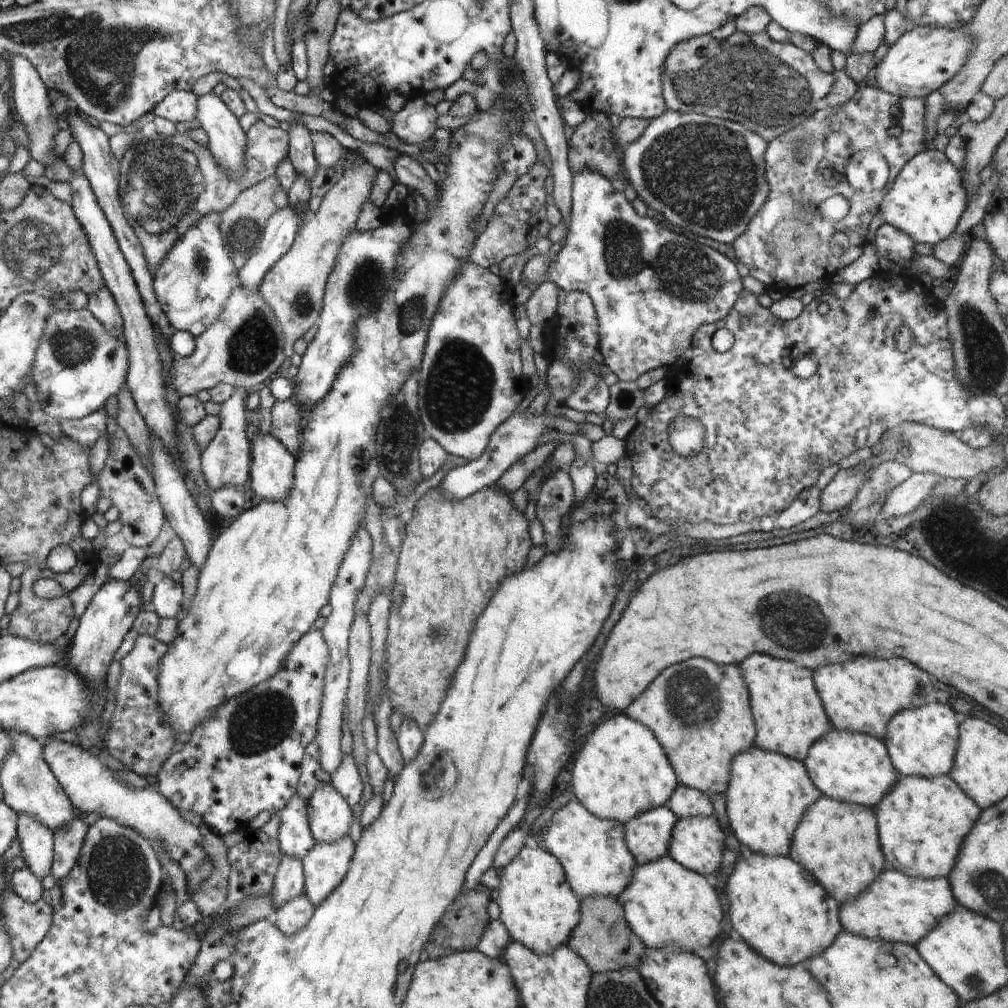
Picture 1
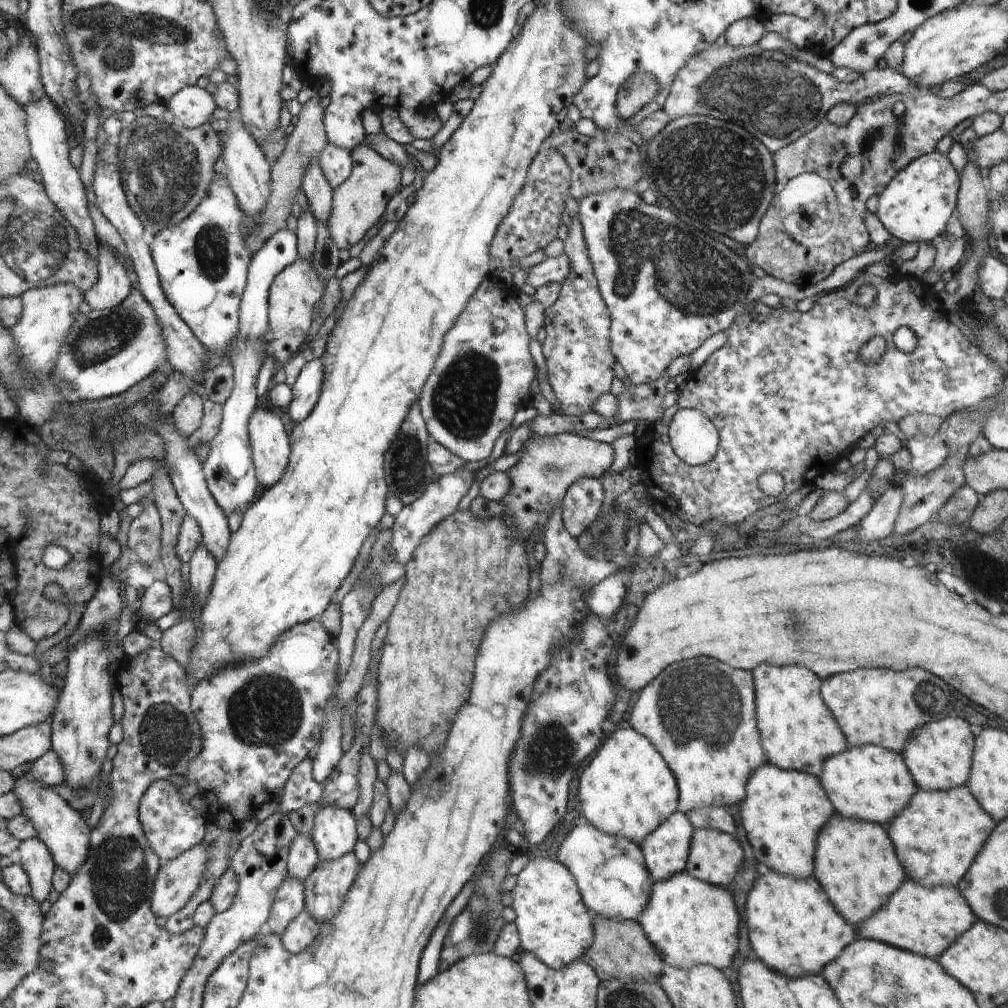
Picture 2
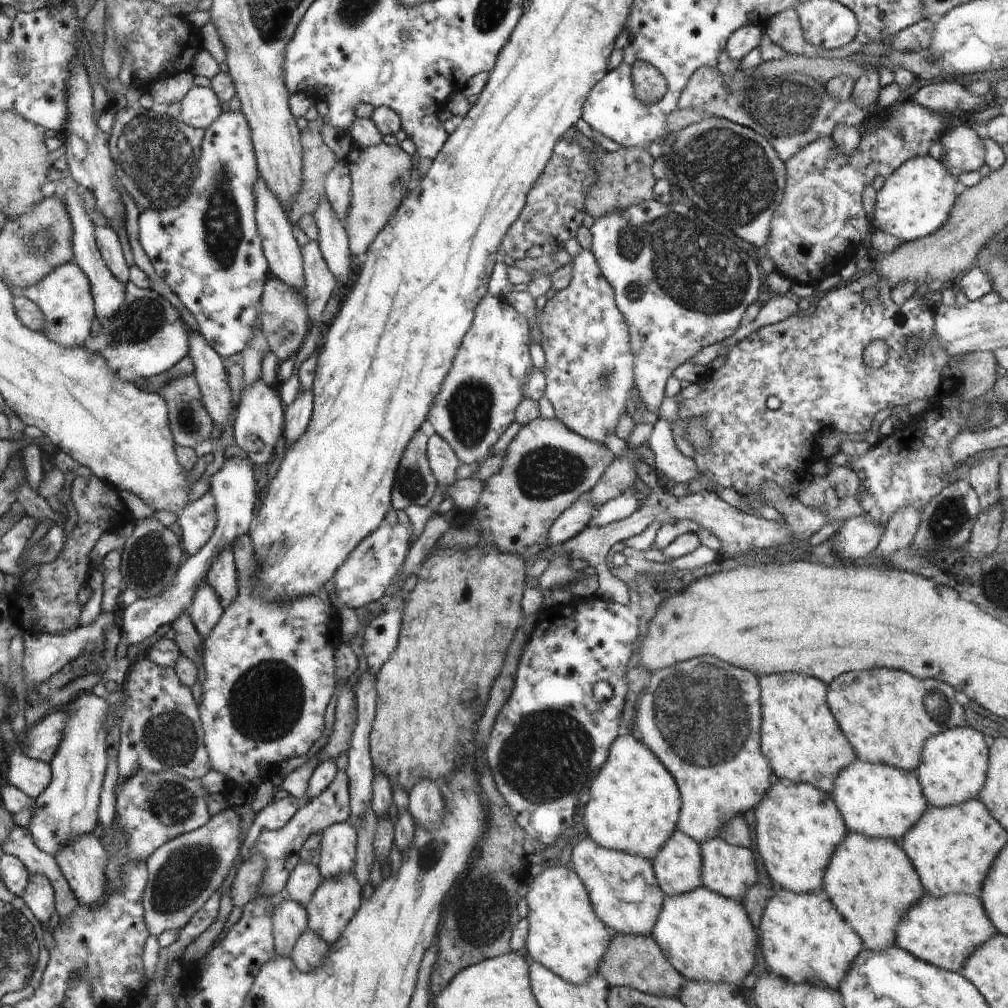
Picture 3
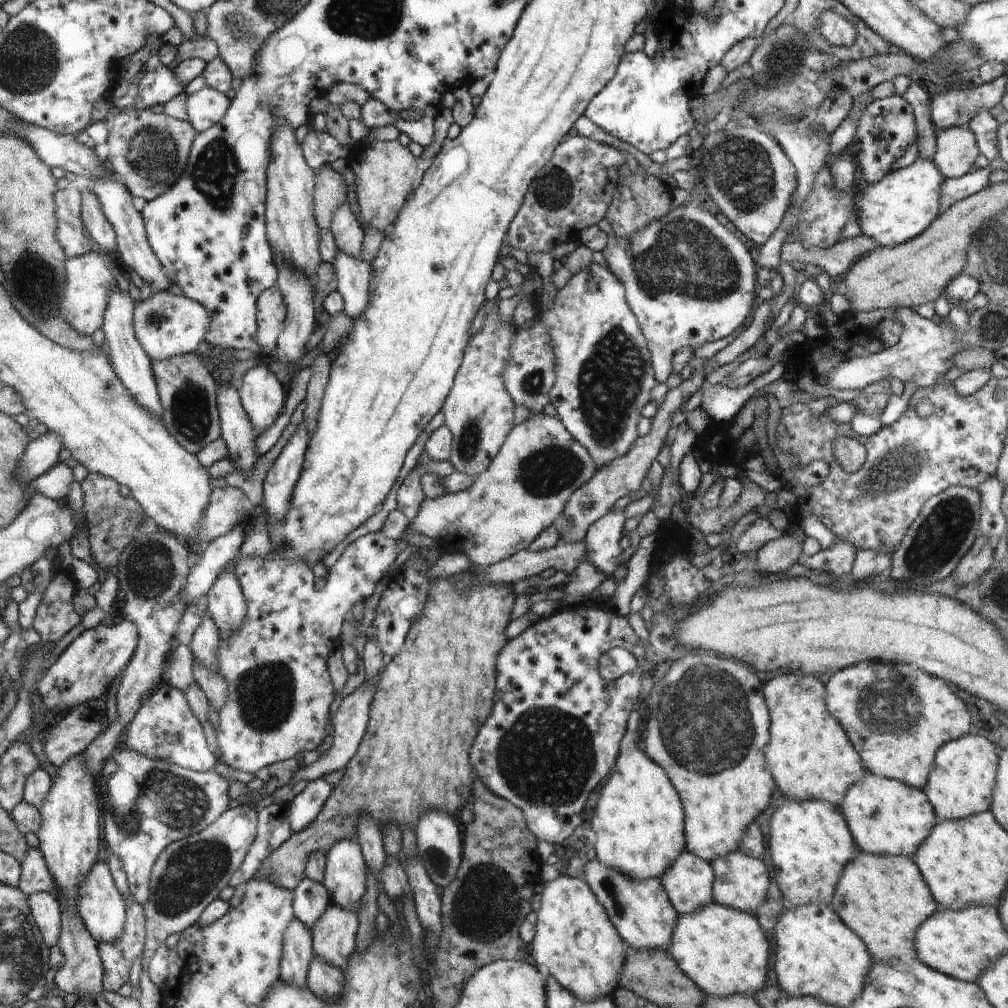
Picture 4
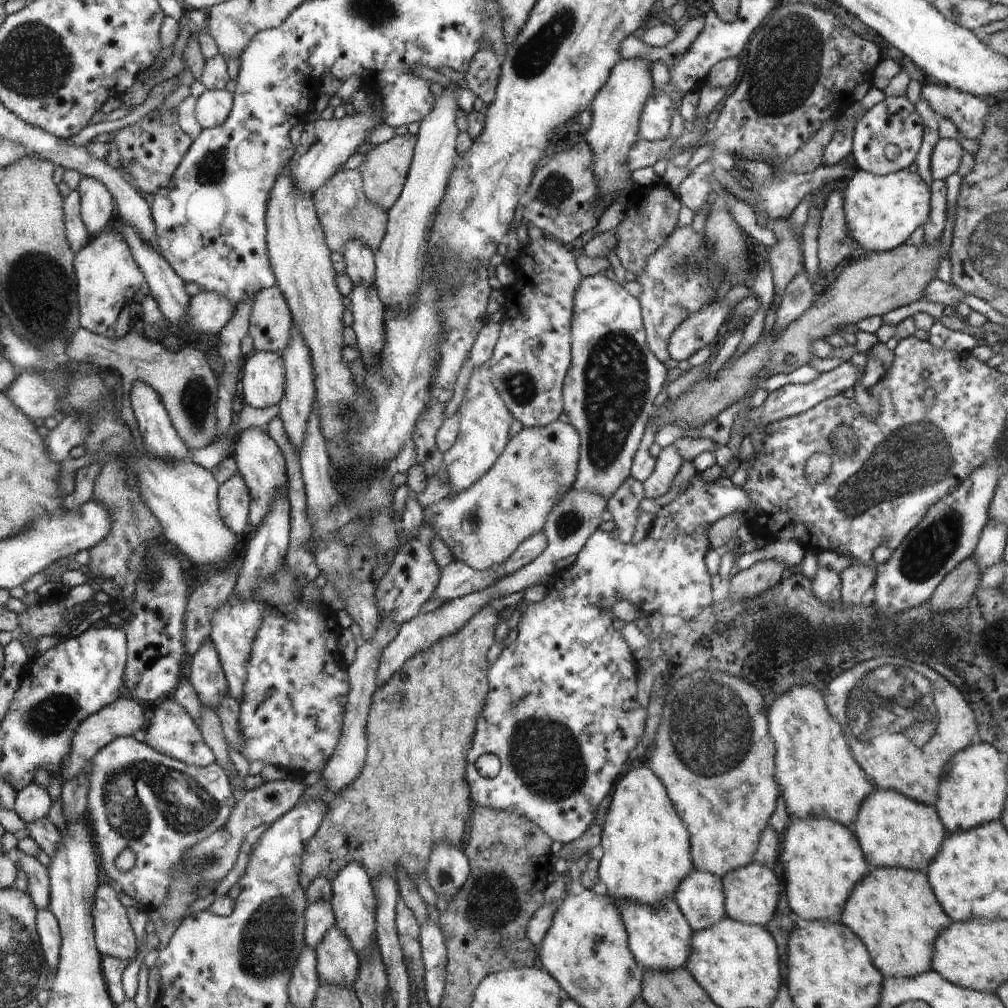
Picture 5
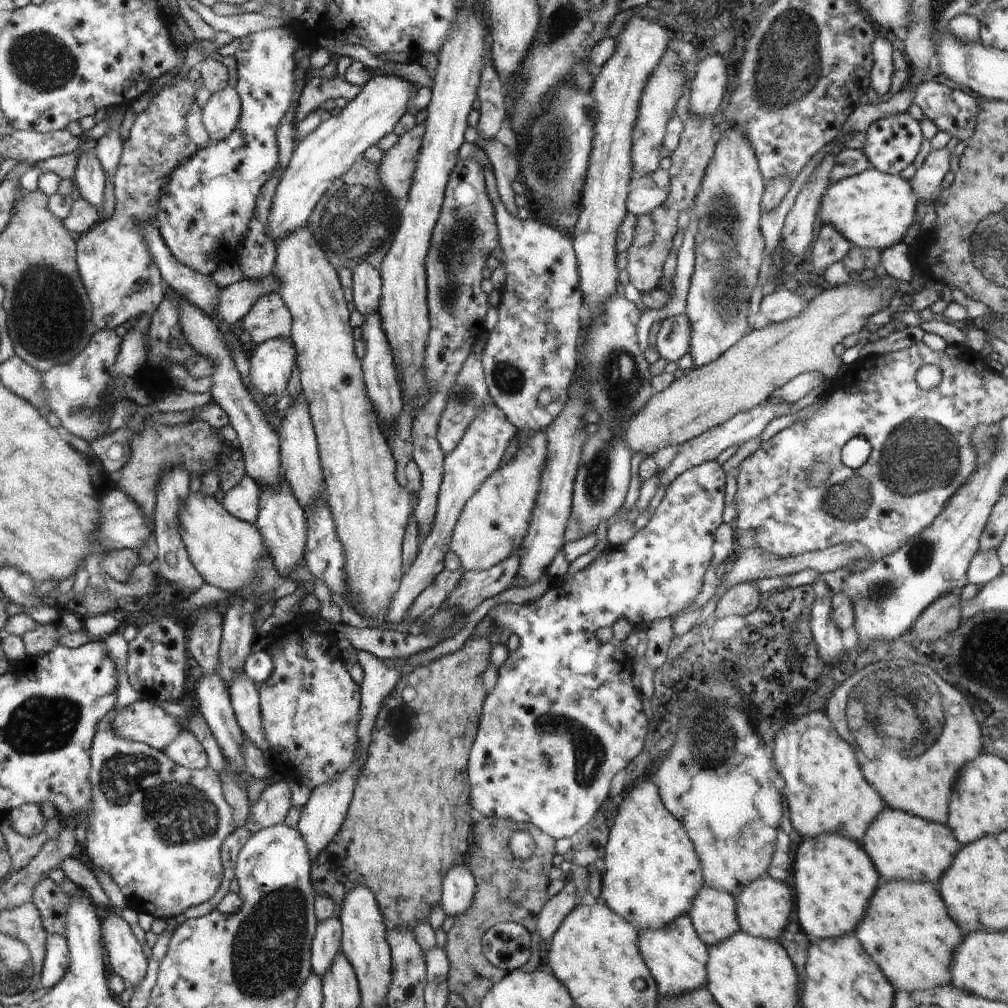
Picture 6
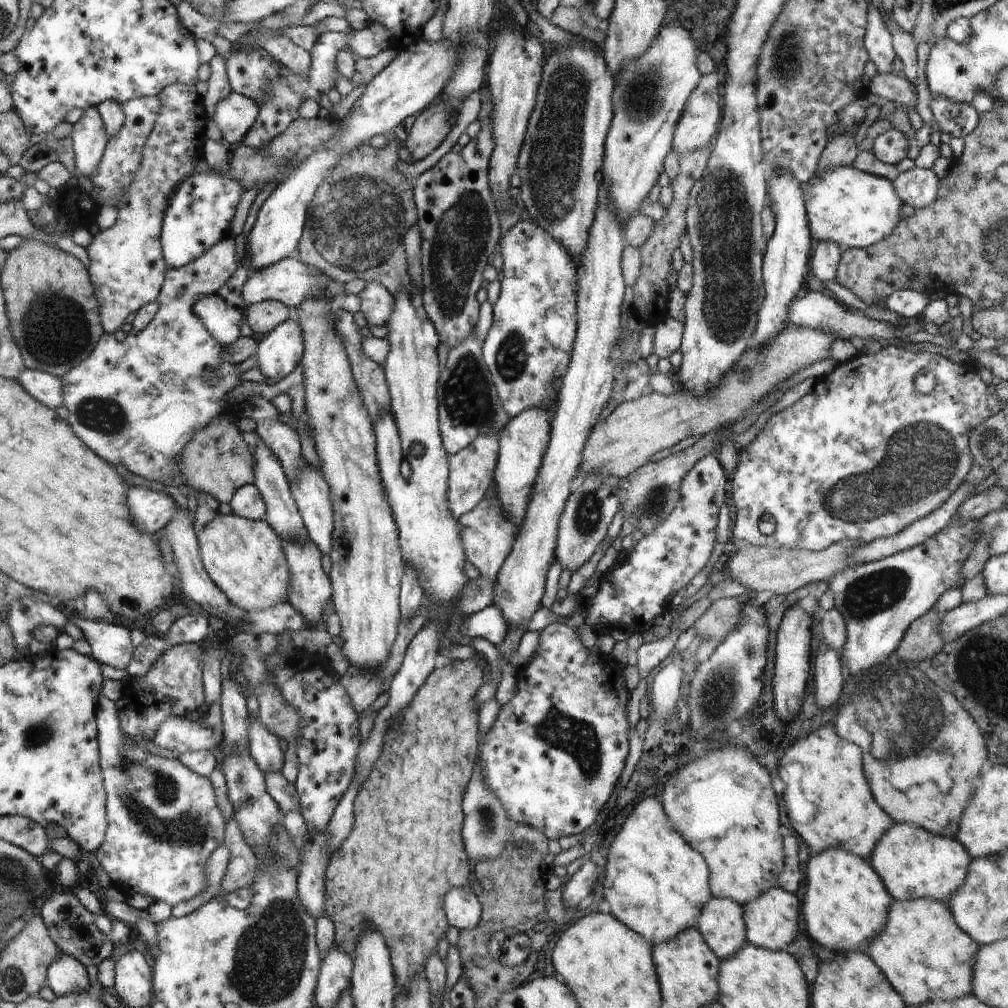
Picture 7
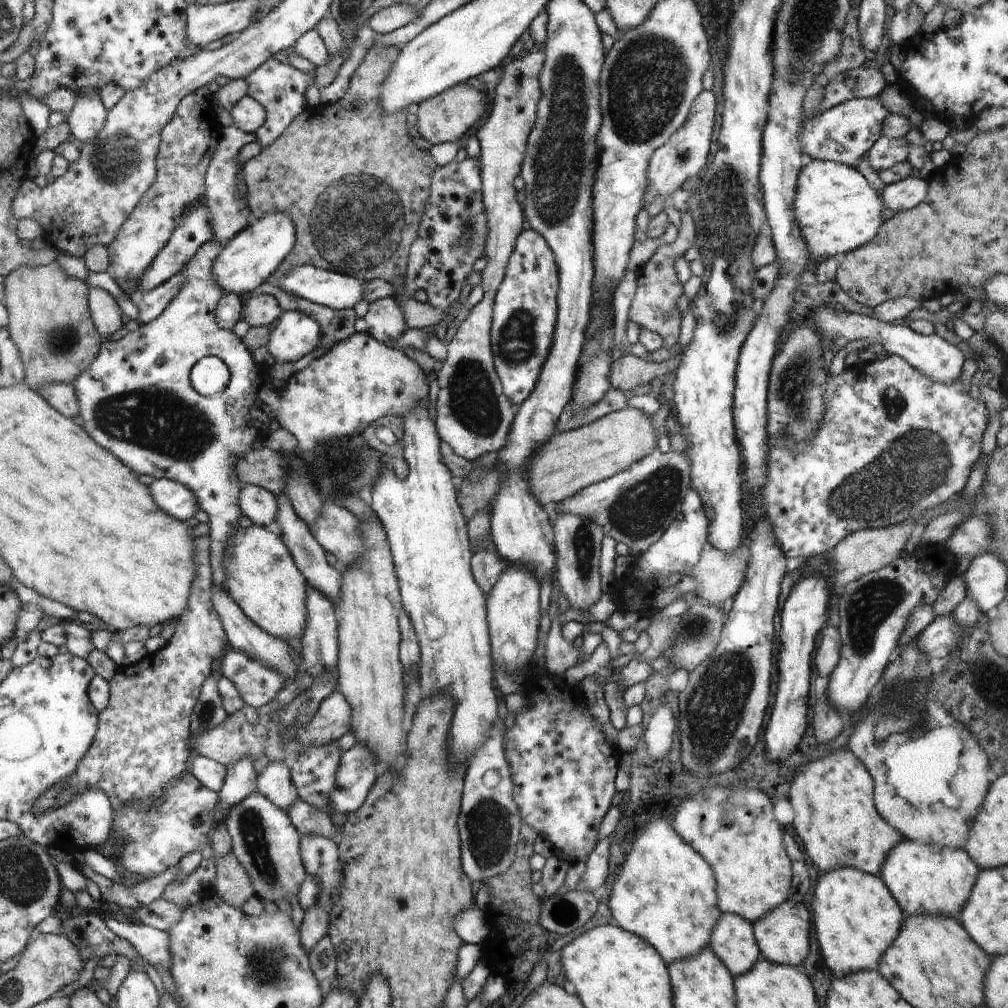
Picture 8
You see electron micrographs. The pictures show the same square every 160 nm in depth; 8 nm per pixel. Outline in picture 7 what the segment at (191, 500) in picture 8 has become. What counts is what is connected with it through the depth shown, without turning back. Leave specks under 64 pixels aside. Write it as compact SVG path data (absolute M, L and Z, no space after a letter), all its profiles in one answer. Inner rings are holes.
M131 487L127 492L127 505L133 523L141 531L152 534L171 523L177 509L170 495L148 487Z

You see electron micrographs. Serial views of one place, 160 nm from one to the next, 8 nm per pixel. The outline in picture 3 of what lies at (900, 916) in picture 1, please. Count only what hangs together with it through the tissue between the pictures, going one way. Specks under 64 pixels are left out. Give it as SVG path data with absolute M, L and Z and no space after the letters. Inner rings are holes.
M926 893L897 926L895 945L924 962L958 973L973 951L997 934L980 898L962 893L933 897Z

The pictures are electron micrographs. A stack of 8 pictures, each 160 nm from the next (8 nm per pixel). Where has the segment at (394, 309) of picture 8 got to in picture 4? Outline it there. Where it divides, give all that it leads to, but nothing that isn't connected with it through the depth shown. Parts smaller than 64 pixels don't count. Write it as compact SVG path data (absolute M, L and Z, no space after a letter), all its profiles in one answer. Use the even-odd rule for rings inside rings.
M344 204L334 214L329 228L333 234L336 246L340 251L355 259L360 259L362 242L364 242L364 231L351 212L348 204Z

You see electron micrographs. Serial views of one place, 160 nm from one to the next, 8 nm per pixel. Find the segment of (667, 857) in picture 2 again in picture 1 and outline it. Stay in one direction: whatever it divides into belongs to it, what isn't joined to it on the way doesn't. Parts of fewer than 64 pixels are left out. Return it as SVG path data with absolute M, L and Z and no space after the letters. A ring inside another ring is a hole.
M667 805L642 813L625 826L626 842L638 865L666 857L678 818Z

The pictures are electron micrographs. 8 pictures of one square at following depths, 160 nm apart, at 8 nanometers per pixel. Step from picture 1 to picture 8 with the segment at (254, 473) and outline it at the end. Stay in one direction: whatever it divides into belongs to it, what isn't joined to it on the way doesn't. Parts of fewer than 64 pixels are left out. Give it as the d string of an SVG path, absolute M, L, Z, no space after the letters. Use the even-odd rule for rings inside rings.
M283 311L271 328L267 348L276 362L296 362L315 350L322 342L323 333L315 317L302 311Z

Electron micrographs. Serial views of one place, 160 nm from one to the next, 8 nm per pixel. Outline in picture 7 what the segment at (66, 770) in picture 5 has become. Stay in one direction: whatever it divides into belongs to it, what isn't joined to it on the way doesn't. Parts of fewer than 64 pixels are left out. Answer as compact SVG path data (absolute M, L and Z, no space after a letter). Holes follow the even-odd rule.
M172 717L156 731L153 742L158 748L182 754L208 751L218 755L223 741L221 727L203 727L187 717Z

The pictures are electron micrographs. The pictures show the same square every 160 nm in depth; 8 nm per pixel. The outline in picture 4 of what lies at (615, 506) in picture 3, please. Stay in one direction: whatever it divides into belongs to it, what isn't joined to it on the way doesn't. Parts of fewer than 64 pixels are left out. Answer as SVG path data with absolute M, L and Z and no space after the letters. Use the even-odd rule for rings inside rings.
M611 510L602 518L594 521L585 536L585 559L602 574L618 580L627 572L626 564L630 549L622 529L624 528L624 510Z

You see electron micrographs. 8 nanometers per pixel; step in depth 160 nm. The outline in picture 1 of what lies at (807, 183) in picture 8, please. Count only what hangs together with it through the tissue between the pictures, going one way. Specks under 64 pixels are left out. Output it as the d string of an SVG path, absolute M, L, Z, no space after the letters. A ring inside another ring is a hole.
M926 148L913 156L900 170L892 188L881 201L884 222L905 232L912 240L928 242L934 247L956 230L967 211L967 192L962 174L946 158L945 151Z

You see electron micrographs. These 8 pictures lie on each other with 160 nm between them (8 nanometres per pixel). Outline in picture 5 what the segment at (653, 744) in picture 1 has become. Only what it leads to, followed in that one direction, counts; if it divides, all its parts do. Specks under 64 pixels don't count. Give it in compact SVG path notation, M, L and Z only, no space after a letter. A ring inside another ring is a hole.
M641 767L626 771L612 792L609 812L601 832L604 854L599 861L599 878L606 885L607 895L620 901L641 905L658 905L672 899L675 890L695 868L691 857L688 829L668 798L667 790L651 768Z

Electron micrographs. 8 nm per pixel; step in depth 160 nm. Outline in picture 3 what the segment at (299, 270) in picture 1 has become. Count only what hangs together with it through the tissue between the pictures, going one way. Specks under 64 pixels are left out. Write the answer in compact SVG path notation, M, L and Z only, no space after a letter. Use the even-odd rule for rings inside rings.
M380 141L378 144L362 146L354 144L348 153L345 163L351 176L351 198L347 218L344 226L349 240L351 254L367 252L376 238L376 234L383 230L394 216L396 208L409 192L410 172L412 172L412 158L402 152L399 144L390 145ZM271 277L267 280L266 289L262 294L262 302L258 306L259 326L266 334L270 351L277 356L280 363L300 348L306 332L308 332L308 318L306 318L307 304L302 293L297 293L291 286L280 279Z

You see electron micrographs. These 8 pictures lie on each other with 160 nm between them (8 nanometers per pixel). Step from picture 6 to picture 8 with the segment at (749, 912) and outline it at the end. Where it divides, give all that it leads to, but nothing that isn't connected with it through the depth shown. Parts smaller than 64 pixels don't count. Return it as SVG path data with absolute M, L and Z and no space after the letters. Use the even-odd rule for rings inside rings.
M790 899L758 919L753 924L753 931L762 957L776 964L800 967L806 960L810 948L811 924L812 916L804 903Z

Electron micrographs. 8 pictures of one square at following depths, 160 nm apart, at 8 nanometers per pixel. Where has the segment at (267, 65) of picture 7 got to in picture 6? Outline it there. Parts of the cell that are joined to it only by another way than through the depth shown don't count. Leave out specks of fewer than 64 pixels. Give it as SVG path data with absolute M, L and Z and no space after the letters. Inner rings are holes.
M338 74L332 78L314 77L305 82L295 116L301 121L308 117L310 112L317 110L326 100L330 100L330 98L336 100L336 98L342 97L344 100L351 101L361 90L361 86L350 84Z

